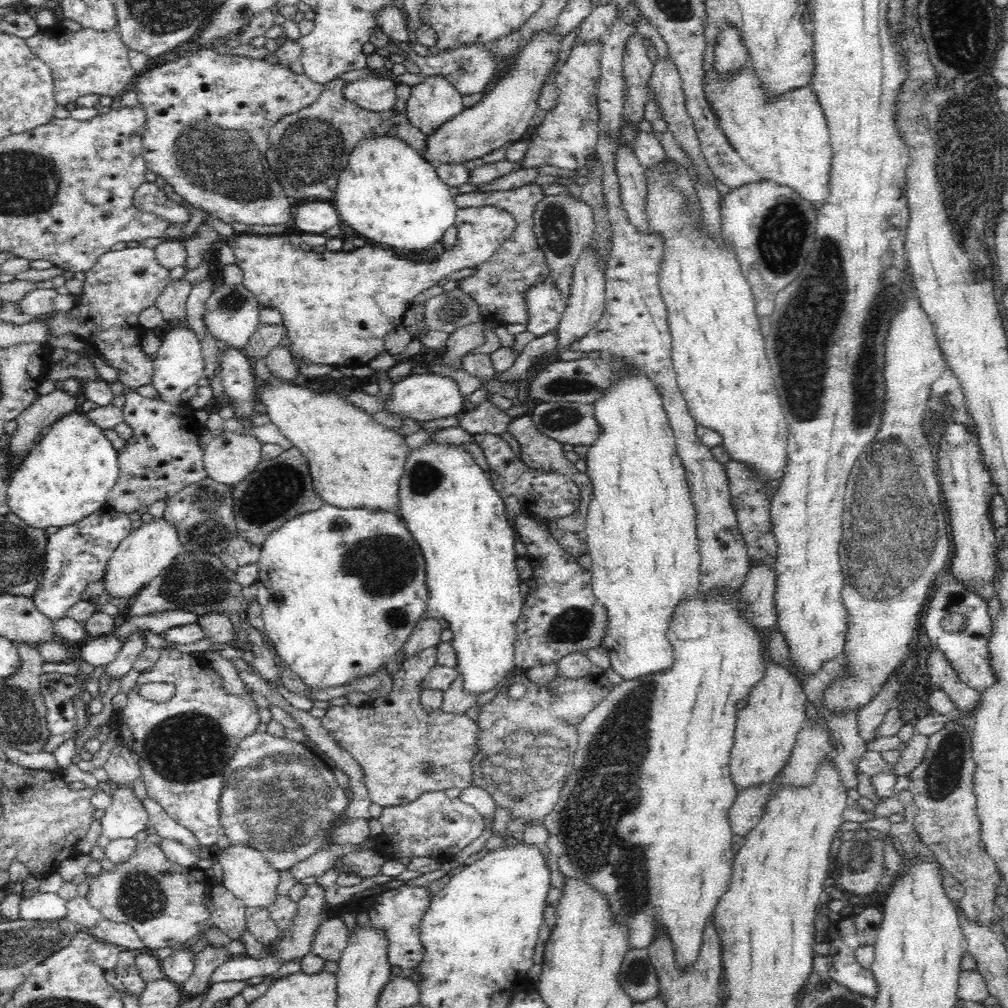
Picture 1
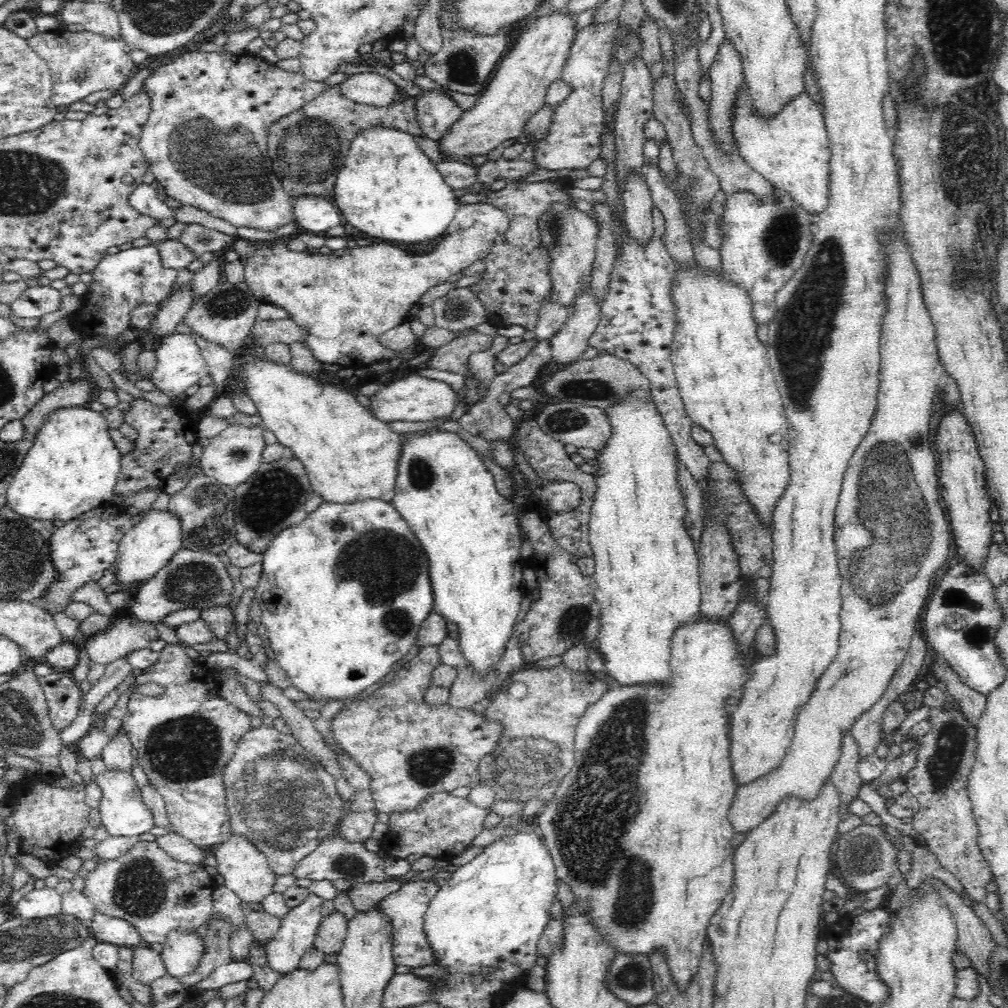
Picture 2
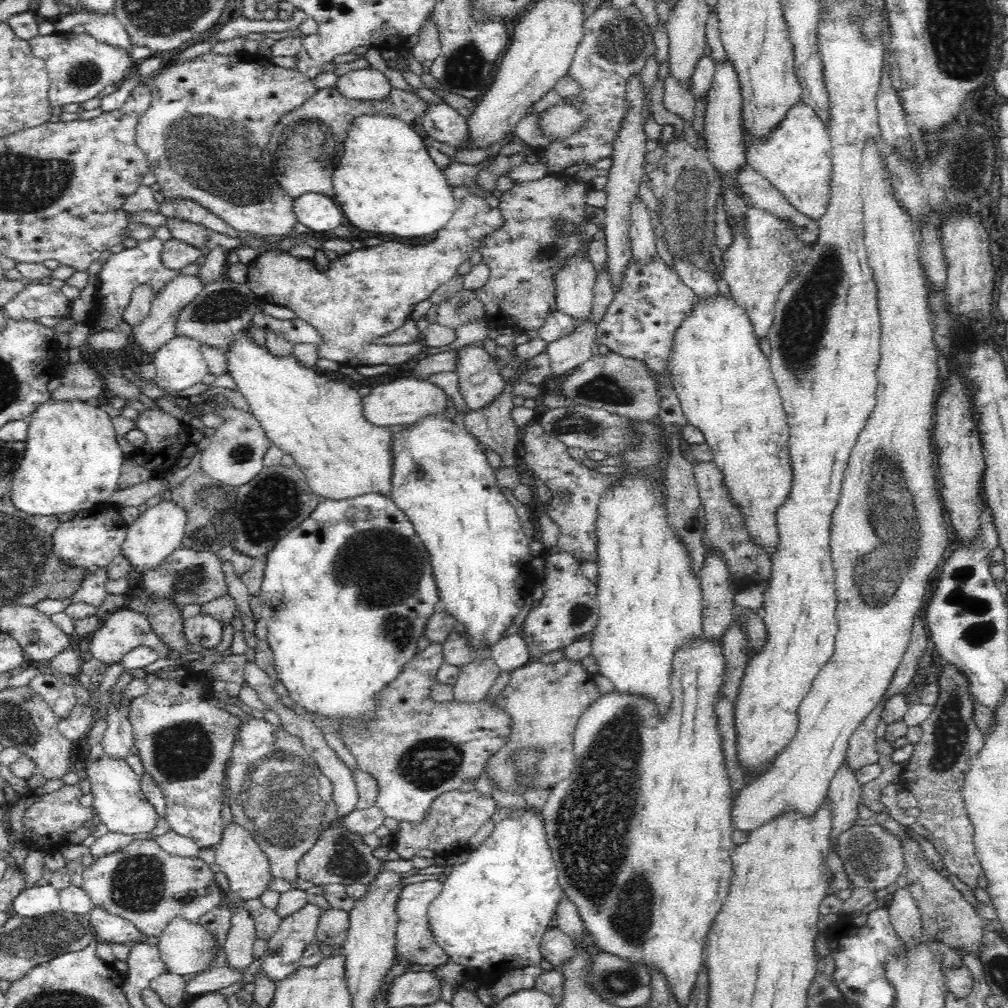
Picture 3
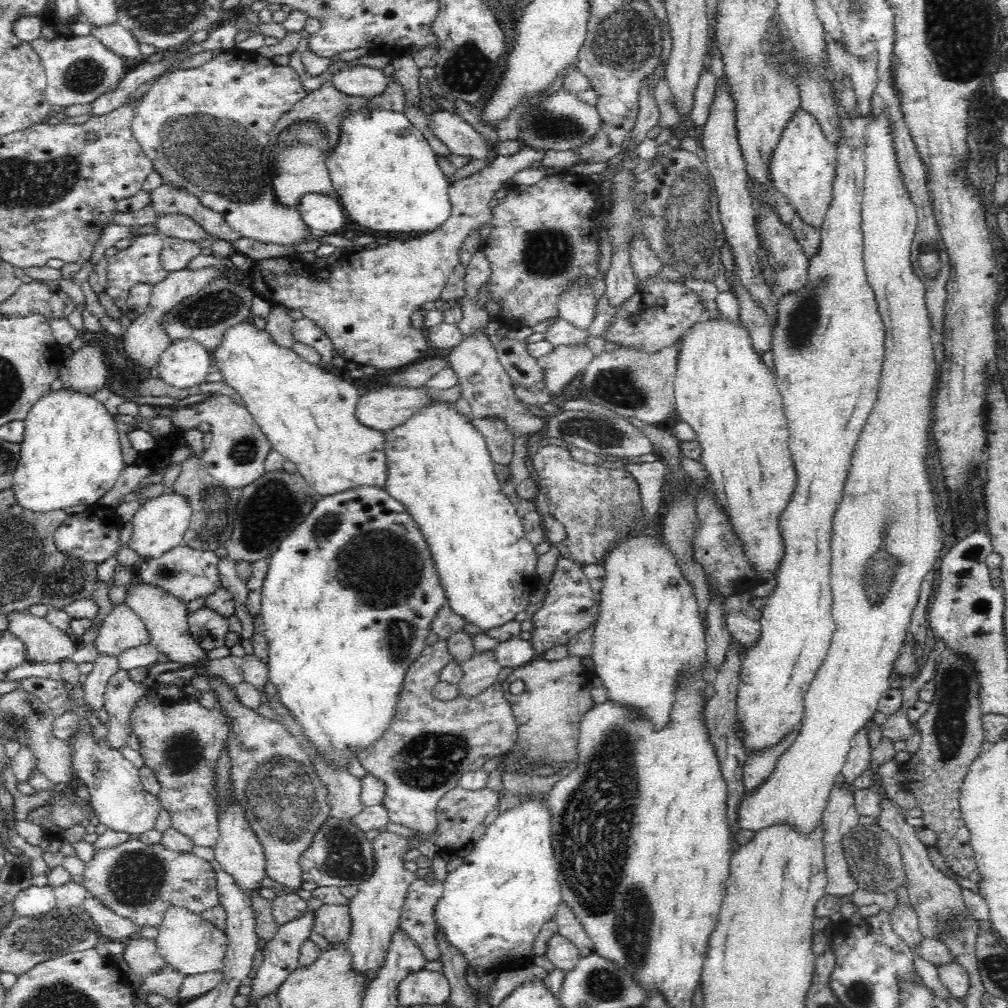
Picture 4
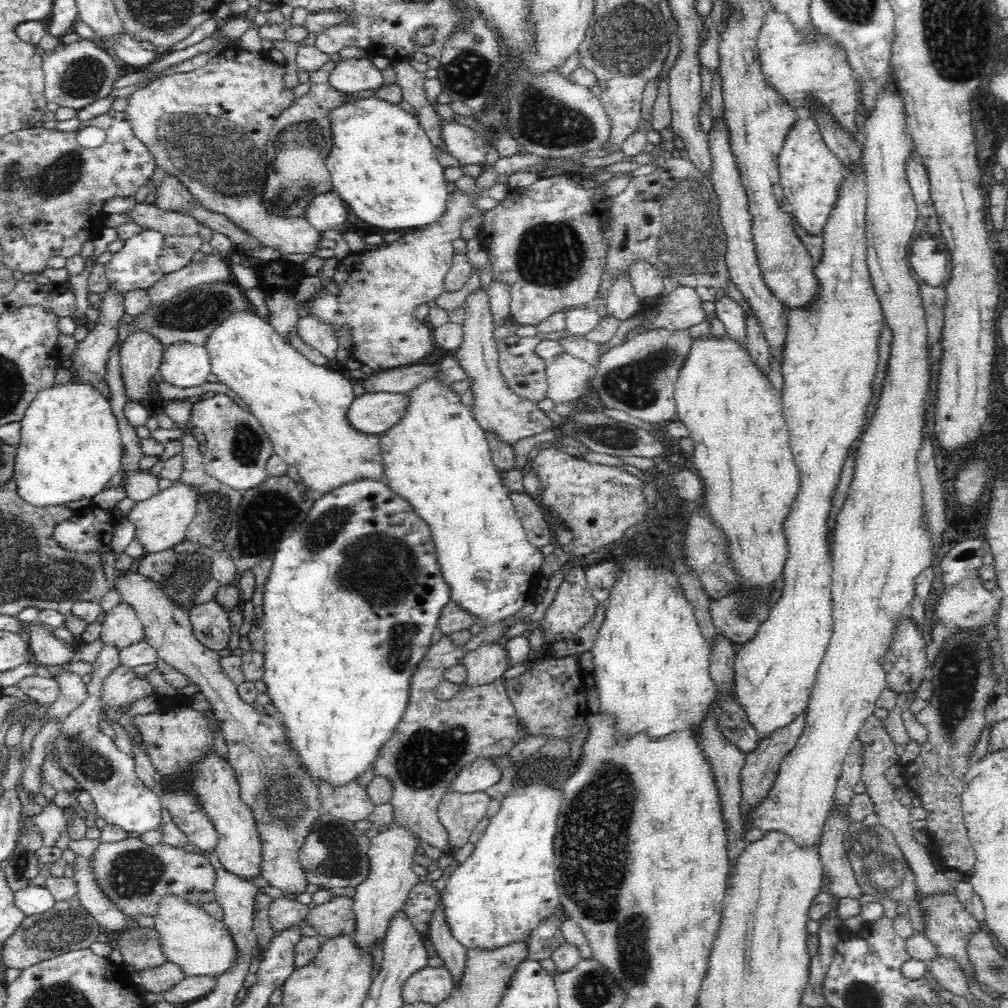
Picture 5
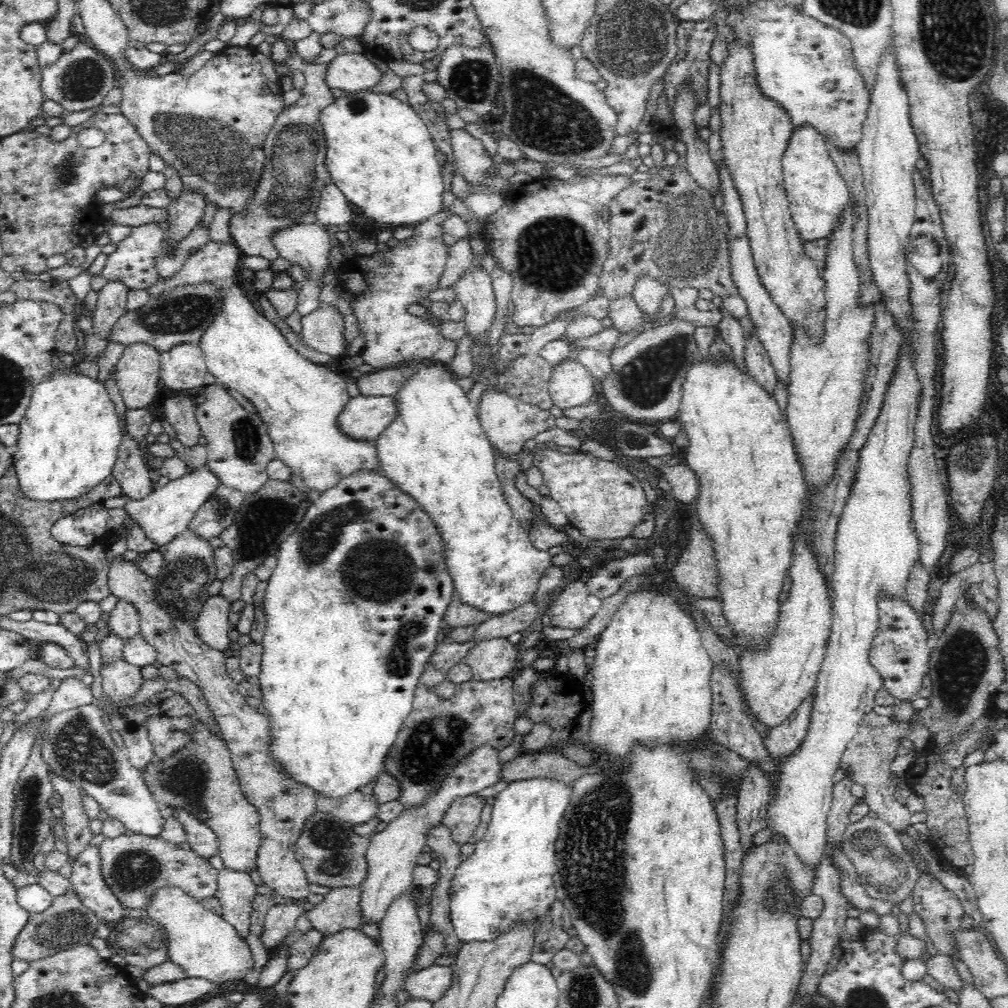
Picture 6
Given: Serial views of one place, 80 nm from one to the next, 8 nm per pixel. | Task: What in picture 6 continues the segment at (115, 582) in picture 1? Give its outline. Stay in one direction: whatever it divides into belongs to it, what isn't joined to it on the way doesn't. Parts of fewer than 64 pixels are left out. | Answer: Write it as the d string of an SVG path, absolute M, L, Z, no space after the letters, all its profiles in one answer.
M207 466L195 468L185 473L176 480L170 480L165 486L153 490L142 500L130 500L124 508L135 524L141 526L146 538L153 540L157 548L162 548L166 542L172 542L172 538L182 534L189 528L194 514L204 502L214 494L220 484L218 477Z

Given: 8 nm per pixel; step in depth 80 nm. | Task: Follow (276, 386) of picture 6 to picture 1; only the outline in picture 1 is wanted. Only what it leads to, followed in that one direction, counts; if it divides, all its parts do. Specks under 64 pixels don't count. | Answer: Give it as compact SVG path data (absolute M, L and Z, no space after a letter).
M276 376L266 384L260 382L260 402L266 406L270 423L278 426L308 461L315 491L324 504L399 512L398 488L408 456L408 445L400 433L378 424L372 415L346 402L341 394L320 394L290 382L287 377Z

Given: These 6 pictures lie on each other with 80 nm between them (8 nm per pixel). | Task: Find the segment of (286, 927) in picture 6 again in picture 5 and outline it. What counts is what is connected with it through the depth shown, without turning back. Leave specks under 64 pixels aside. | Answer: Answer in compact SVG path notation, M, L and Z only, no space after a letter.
M280 897L274 899L269 909L270 924L274 929L274 935L286 927L298 925L300 921L305 920L309 911L308 906L301 904L295 898Z

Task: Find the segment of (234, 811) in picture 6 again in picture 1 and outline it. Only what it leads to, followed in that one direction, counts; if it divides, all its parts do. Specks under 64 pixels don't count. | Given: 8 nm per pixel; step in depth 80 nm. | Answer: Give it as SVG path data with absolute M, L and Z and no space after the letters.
M228 846L216 854L216 861L223 869L222 885L240 899L247 908L267 908L276 901L280 882L280 871L272 868L264 855L249 846Z

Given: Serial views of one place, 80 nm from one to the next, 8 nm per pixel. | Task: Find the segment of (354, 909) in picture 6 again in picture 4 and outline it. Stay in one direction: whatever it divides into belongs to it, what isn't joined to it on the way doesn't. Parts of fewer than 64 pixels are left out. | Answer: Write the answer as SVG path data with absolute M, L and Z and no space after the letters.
M326 905L314 910L314 932L322 934L329 944L346 941L351 933L349 906Z

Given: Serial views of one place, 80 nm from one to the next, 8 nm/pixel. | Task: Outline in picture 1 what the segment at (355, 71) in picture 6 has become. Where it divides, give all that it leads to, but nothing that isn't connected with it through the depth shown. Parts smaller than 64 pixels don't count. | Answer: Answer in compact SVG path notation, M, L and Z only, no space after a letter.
M360 78L344 86L344 96L360 108L372 112L384 112L396 104L396 83L384 78Z

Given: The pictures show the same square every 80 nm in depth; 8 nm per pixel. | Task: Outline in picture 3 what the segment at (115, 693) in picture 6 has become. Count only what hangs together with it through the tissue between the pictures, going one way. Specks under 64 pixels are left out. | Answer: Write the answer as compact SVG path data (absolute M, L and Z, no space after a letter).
M119 700L107 706L107 729L101 745L104 755L124 761L129 757L134 737L131 722L129 721L129 704L119 707Z

